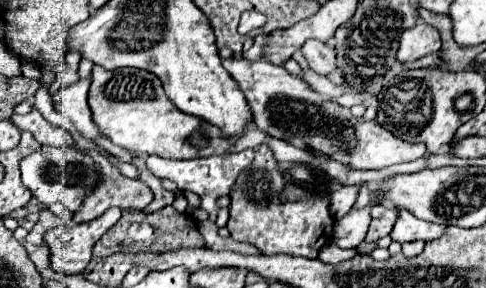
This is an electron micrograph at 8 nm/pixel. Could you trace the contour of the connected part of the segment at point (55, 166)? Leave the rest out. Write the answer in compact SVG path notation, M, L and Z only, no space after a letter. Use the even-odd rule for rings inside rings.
M42 146L36 154L22 158L22 182L42 204L62 202L70 212L80 210L84 200L96 190L96 186L104 180L98 164L88 152L82 152L74 146L70 148L56 148L56 146Z

